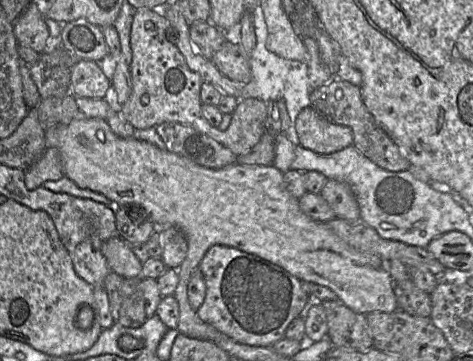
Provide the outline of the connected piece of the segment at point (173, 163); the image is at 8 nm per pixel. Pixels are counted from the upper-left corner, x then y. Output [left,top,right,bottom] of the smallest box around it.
[45,118,398,341]

